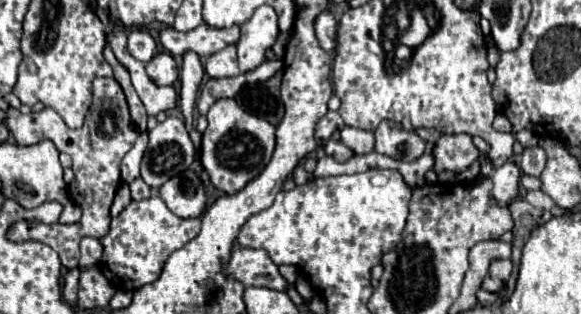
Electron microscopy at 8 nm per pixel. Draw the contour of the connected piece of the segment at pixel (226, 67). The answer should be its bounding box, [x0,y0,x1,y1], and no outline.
[206,44,238,78]

